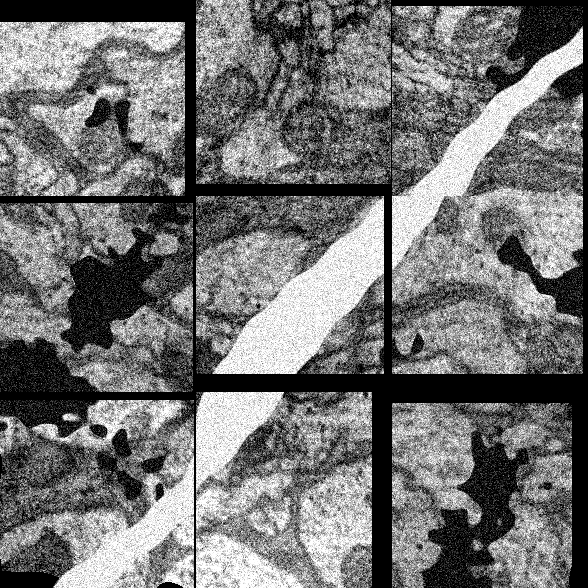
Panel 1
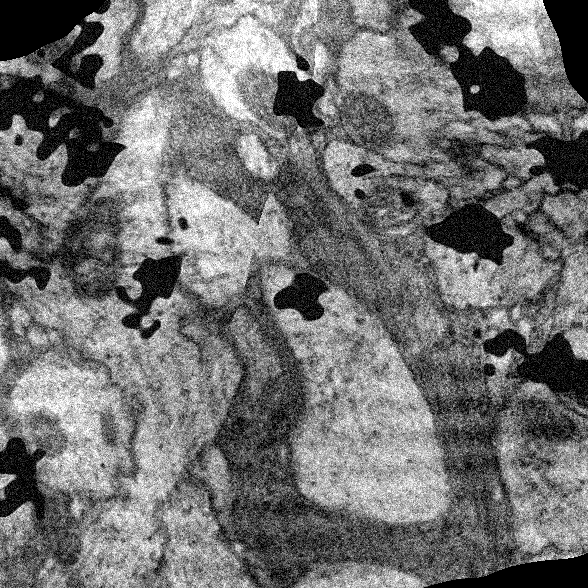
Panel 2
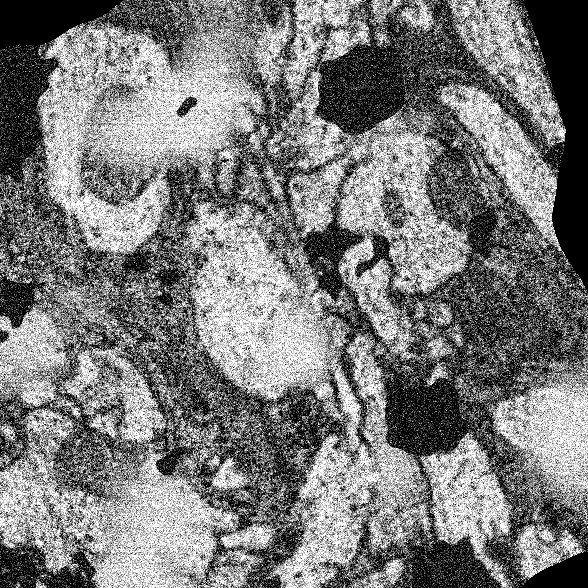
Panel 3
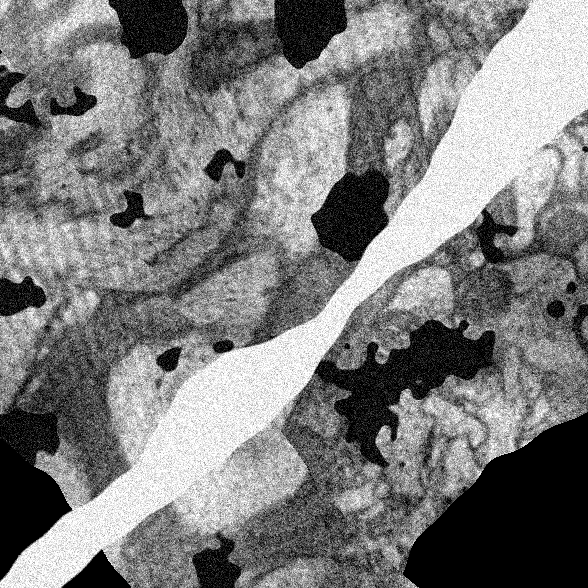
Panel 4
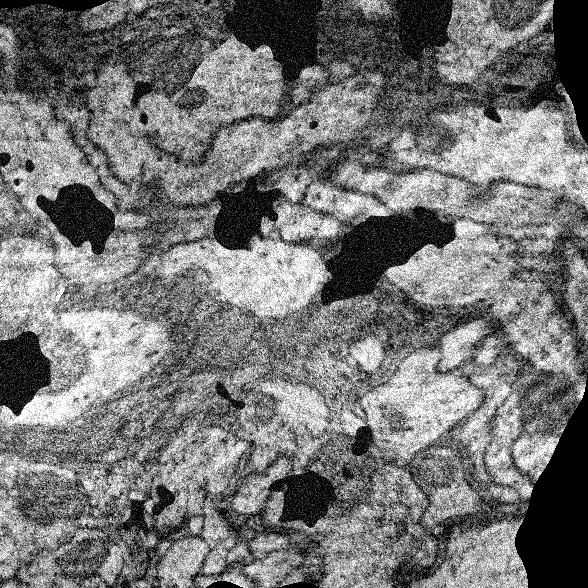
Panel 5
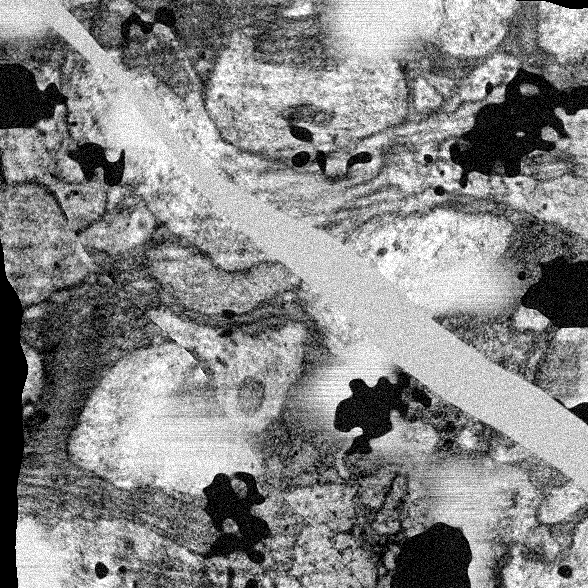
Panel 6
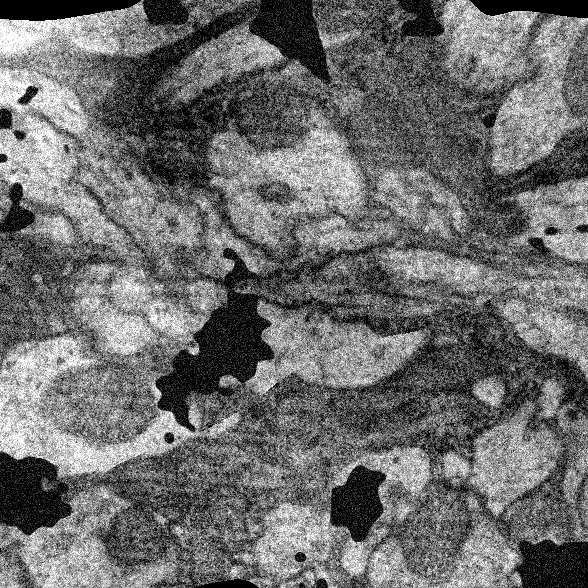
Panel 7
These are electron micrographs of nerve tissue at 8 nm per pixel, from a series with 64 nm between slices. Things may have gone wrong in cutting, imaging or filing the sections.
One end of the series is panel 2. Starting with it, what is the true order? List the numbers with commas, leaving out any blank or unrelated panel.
2, 4, 1, 6, 5, 3, 7

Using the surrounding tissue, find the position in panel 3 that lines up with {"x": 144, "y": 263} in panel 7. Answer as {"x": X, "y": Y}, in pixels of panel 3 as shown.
{"x": 273, "y": 125}

